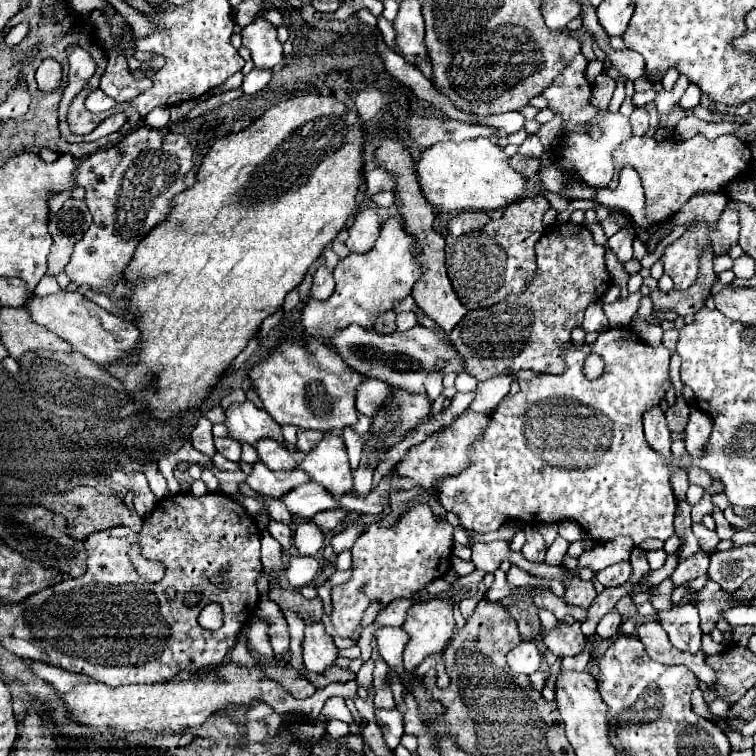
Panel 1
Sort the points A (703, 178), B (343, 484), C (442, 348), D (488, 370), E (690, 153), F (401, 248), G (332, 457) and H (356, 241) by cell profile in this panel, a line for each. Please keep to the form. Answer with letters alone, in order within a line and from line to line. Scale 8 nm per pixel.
A E
B G
C
D
F
H

